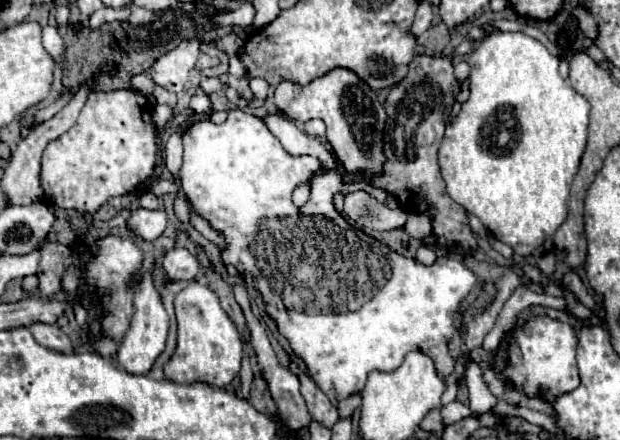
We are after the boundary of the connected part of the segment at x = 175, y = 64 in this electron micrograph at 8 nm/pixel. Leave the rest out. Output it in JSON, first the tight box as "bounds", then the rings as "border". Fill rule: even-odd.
{"bounds":[149,37,201,93],"border":[[[197,37],[181,41],[173,51],[165,53],[153,63],[153,67],[149,69],[151,79],[169,91],[175,91],[175,93],[183,91],[183,83],[187,81],[189,71],[197,63],[199,47],[201,47],[201,41]]]}

